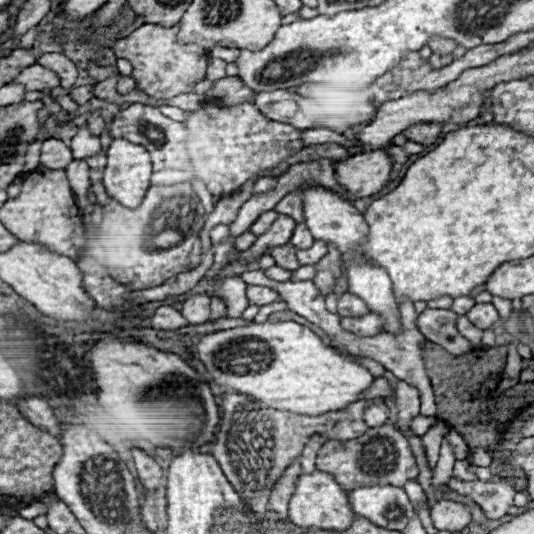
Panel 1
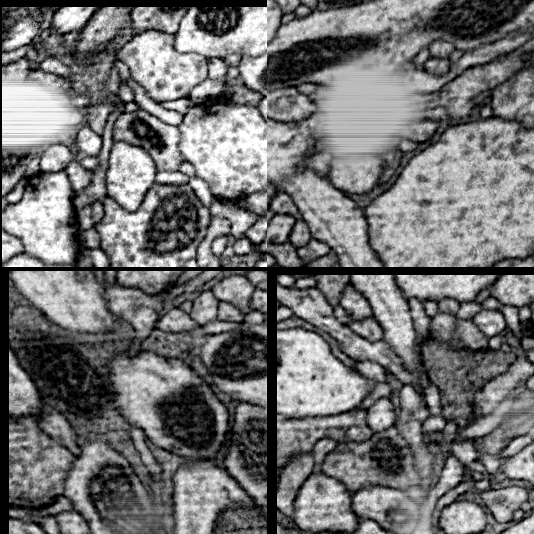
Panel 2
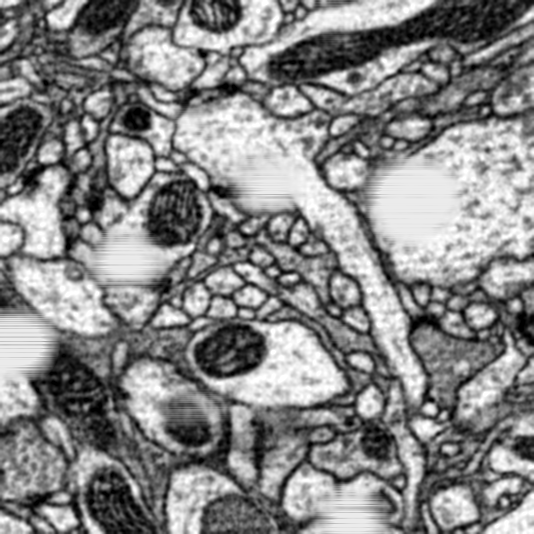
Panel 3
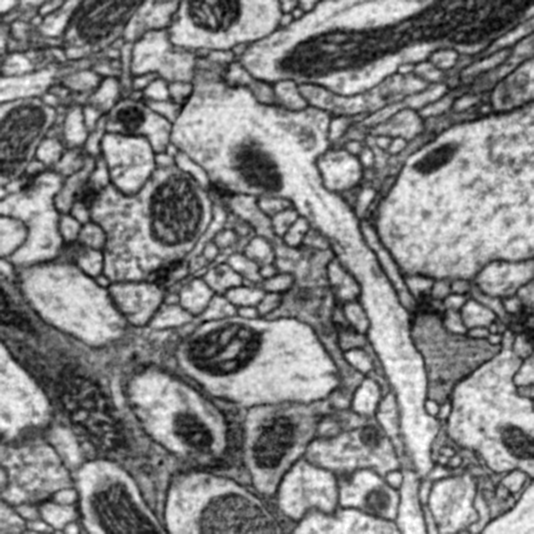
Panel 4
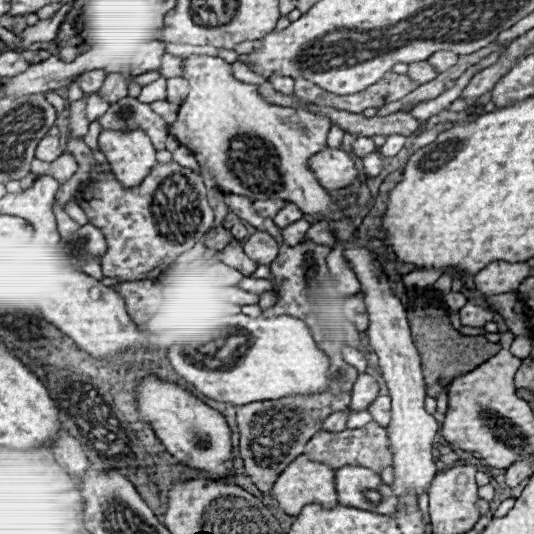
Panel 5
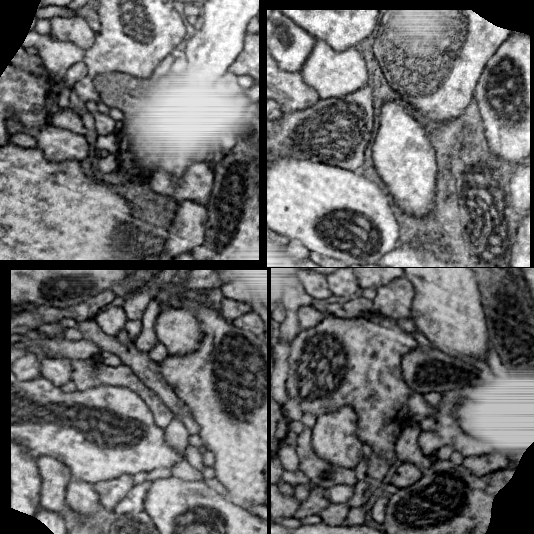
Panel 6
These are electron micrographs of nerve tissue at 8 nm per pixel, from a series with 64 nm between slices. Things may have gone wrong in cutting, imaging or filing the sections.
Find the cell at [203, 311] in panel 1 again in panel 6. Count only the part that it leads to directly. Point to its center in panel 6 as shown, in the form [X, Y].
[343, 282]

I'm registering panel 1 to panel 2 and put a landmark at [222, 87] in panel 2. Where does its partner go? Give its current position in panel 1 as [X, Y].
[221, 81]

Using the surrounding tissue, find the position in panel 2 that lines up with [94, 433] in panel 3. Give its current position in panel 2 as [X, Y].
[102, 437]

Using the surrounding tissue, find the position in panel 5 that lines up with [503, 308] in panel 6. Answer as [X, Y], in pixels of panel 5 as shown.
[43, 341]

